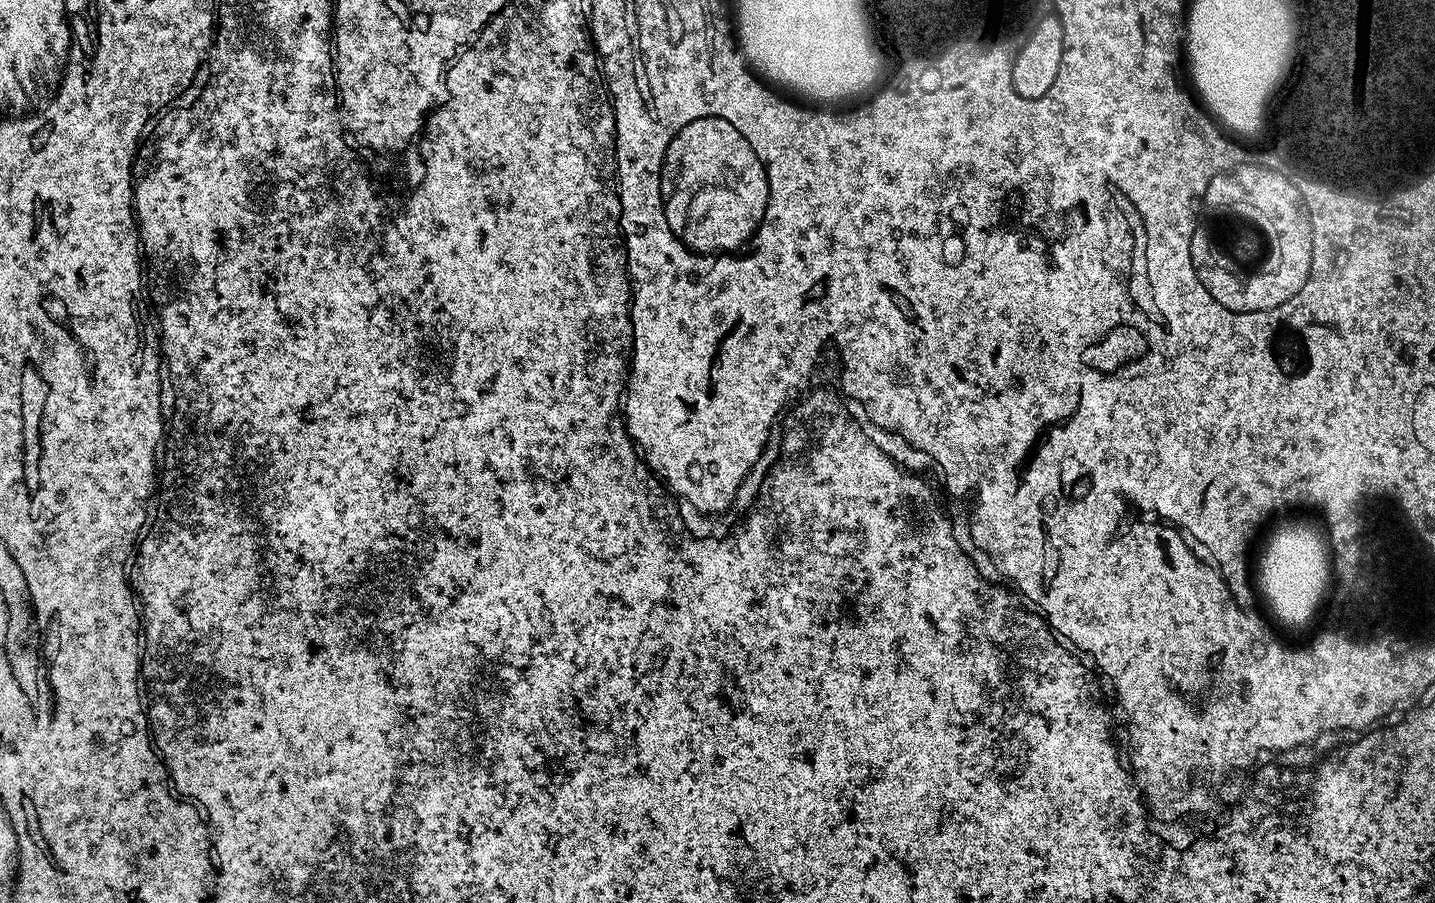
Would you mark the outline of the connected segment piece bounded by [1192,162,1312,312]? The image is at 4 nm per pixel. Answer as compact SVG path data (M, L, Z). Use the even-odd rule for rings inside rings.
M1259 162L1241 163L1239 167L1213 177L1204 195L1204 202L1216 204L1216 208L1224 208L1224 212L1236 212L1255 220L1258 226L1266 230L1264 240L1269 242L1268 256L1263 256L1264 261L1260 262L1262 270L1226 272L1224 268L1228 266L1222 266L1224 254L1218 252L1218 246L1203 232L1195 236L1192 252L1195 252L1196 268L1199 268L1204 283L1218 294L1224 304L1252 312L1270 310L1274 306L1282 306L1288 298L1294 298L1294 294L1302 290L1310 274L1312 227L1302 194L1294 182L1290 182L1287 174ZM1280 235L1284 235L1281 240Z

